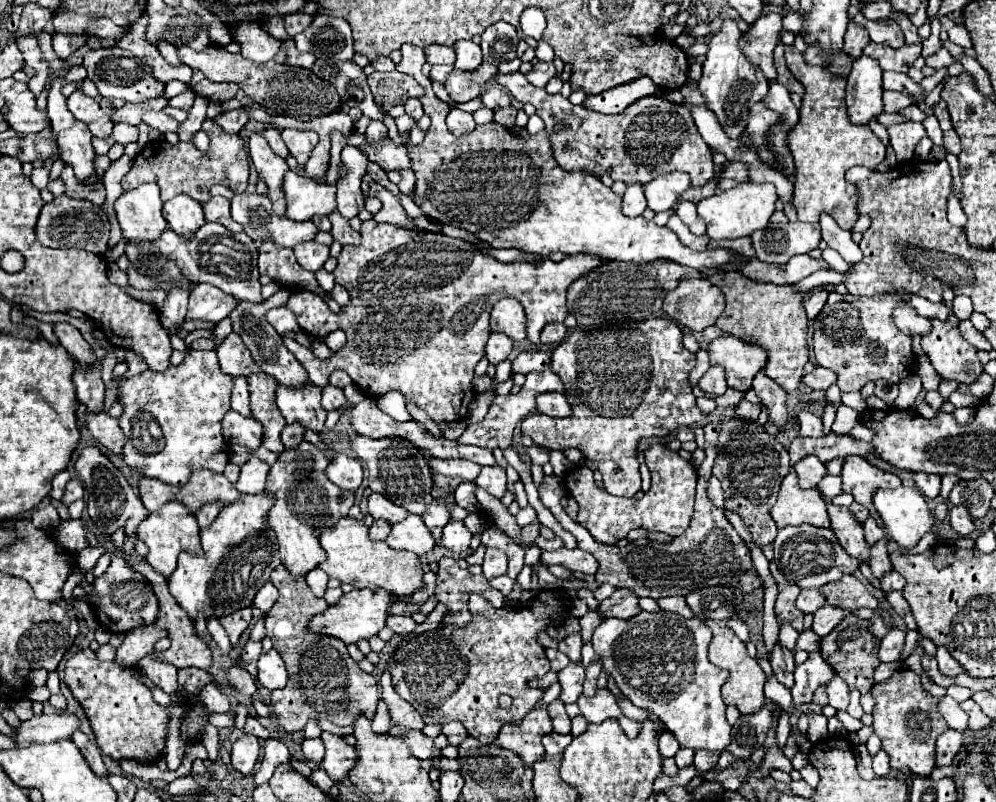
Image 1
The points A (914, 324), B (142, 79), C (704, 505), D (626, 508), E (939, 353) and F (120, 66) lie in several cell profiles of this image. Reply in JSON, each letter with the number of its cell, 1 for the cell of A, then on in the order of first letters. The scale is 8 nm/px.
{"A":1,"B":2,"C":3,"D":4,"E":5,"F":2}

